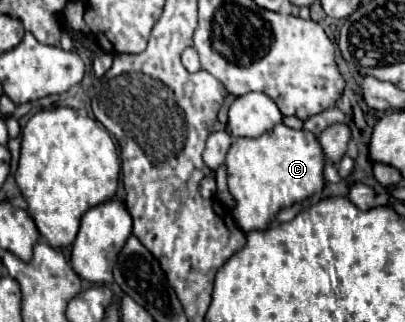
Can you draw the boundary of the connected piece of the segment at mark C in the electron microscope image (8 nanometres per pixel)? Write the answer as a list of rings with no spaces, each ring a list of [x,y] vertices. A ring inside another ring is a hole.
[[[277,124],[271,132],[259,136],[259,138],[237,138],[229,152],[227,152],[227,186],[229,192],[235,200],[235,208],[233,208],[233,218],[237,220],[237,226],[249,234],[253,230],[263,232],[265,228],[269,228],[269,224],[275,220],[277,212],[281,208],[289,208],[295,202],[301,202],[309,196],[313,196],[315,192],[319,192],[319,188],[323,188],[325,178],[323,178],[323,150],[317,142],[317,138],[311,132],[305,130],[293,130],[287,128],[285,124]]]

